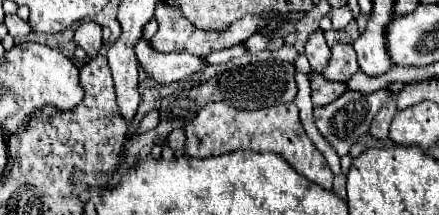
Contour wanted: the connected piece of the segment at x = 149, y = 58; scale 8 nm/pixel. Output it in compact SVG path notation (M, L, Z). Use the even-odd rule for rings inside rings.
M141 38L135 44L135 52L137 52L137 60L139 60L143 72L147 74L147 78L151 78L159 84L179 82L205 66L203 60L193 54L155 52L153 46L149 44L149 40L145 40L145 38Z

